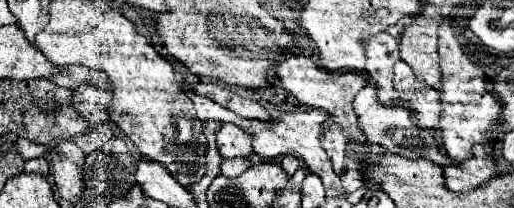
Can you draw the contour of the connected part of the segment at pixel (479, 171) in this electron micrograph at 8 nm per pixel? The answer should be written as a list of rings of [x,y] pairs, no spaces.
[[[474,146],[470,160],[466,160],[462,164],[444,166],[446,186],[450,190],[470,192],[470,190],[476,190],[482,182],[488,182],[490,178],[494,178],[498,174],[492,156],[482,154],[482,152],[490,152],[490,150],[486,150],[484,146]]]

